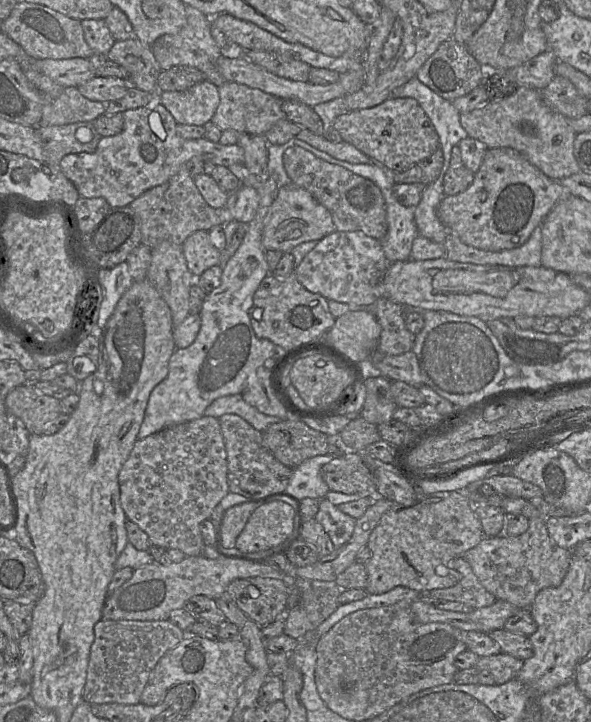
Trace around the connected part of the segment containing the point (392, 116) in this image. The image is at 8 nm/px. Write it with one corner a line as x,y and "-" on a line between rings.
390,97
367,109
344,112
334,121
334,129
347,142
389,173
405,171
430,157
439,147
436,129
414,98

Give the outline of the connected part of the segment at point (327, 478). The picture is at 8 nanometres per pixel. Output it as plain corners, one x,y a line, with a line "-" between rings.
344,451
321,469
321,475
330,491
343,494
373,494
373,476
361,452

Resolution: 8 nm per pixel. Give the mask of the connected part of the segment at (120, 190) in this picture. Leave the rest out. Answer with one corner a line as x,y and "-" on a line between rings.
161,103
154,108
140,107
127,110
123,116
123,130
114,136
102,137
95,151
68,154
61,159
61,171
75,185
80,196
102,197
111,207
122,207
129,205
148,189
168,181
193,157
201,158
204,162
212,162
216,166
244,164
244,151
238,144
222,145
205,137
195,140
182,138
176,130
175,119

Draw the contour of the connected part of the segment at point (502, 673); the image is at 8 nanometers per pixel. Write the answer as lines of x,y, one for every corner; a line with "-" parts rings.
500,652
496,655
480,657
477,668
481,685
501,685
517,677
524,661

